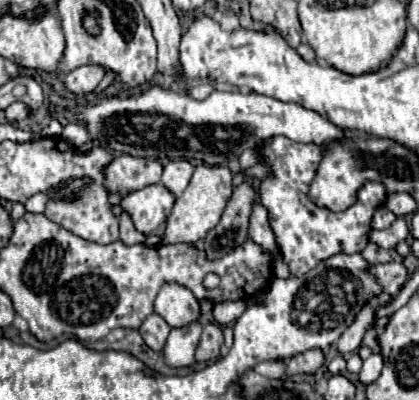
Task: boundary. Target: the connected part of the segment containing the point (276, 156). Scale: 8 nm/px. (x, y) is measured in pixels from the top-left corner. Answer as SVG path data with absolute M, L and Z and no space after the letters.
M274 136L260 144L260 156L270 168L270 174L260 182L260 204L268 210L270 228L276 234L276 244L284 262L290 268L290 274L300 278L310 272L318 262L334 254L356 254L362 252L368 244L370 222L378 206L386 202L386 186L382 182L364 182L358 190L356 202L342 210L332 212L316 206L308 196L308 186L314 180L314 174L320 166L324 148L318 144L300 144L286 136Z

